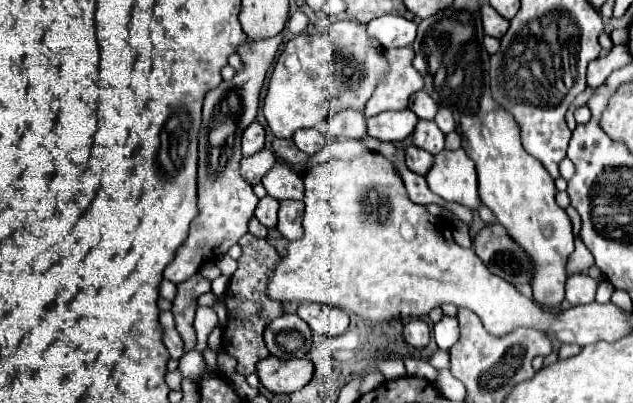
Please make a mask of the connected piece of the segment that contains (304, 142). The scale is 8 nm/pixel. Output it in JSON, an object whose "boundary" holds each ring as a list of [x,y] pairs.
{"boundary":[[[300,129],[294,133],[292,139],[294,139],[296,147],[306,155],[314,155],[326,145],[326,137],[316,129]]]}

